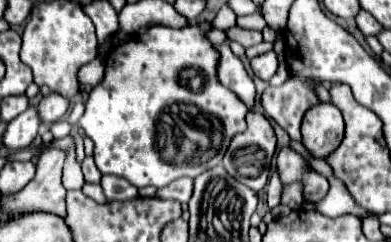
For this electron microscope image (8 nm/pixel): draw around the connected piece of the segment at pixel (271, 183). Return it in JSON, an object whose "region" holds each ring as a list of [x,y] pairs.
{"region":[[[277,167],[273,169],[273,173],[267,183],[267,203],[269,209],[273,209],[280,204],[280,196],[282,190],[282,184],[279,178],[279,171]]]}

